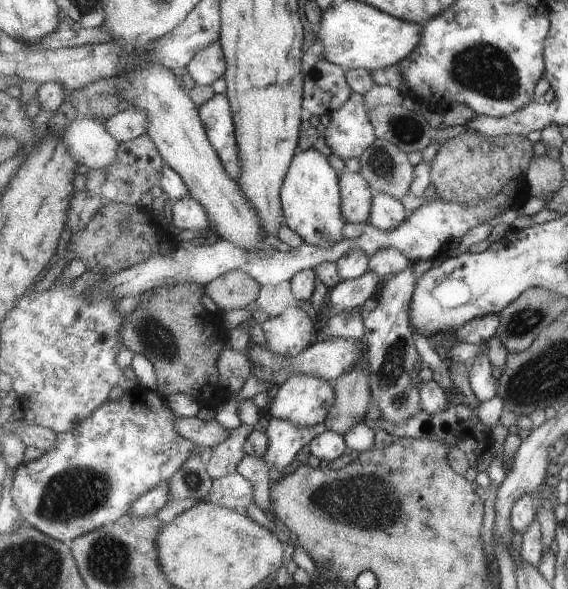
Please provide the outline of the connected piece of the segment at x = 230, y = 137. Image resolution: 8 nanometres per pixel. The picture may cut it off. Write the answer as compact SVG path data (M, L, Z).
M228 93L216 94L205 103L201 107L201 116L227 170L240 182L243 178L243 161L233 103Z

